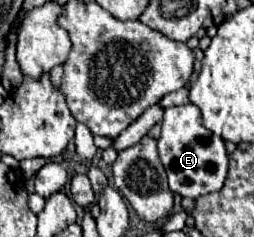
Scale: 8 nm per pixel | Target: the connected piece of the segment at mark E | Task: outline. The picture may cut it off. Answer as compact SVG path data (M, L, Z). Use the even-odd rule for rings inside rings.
M193 103L165 109L161 119L159 157L167 171L169 189L181 197L191 197L191 199L219 191L221 185L225 183L229 169L229 157L223 139L203 127L201 111Z

